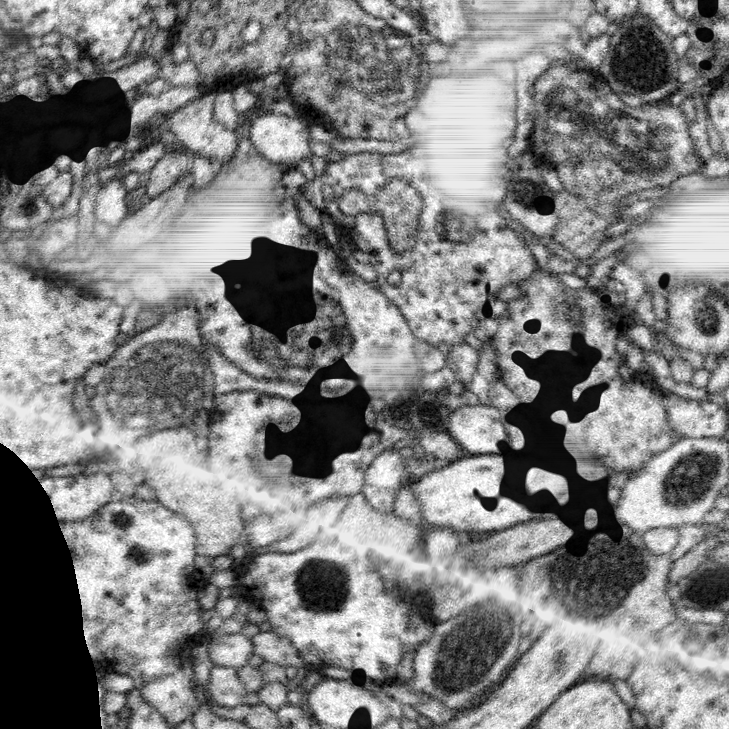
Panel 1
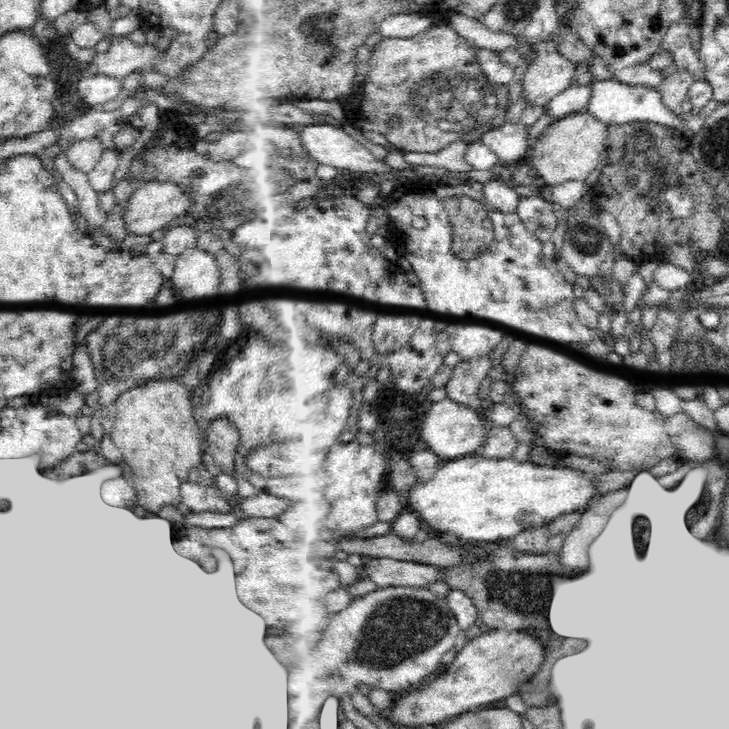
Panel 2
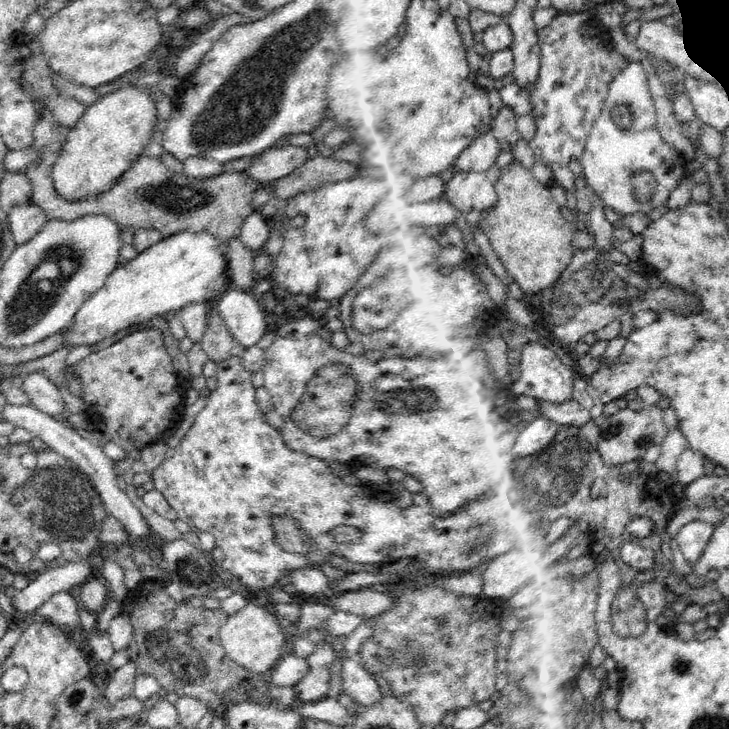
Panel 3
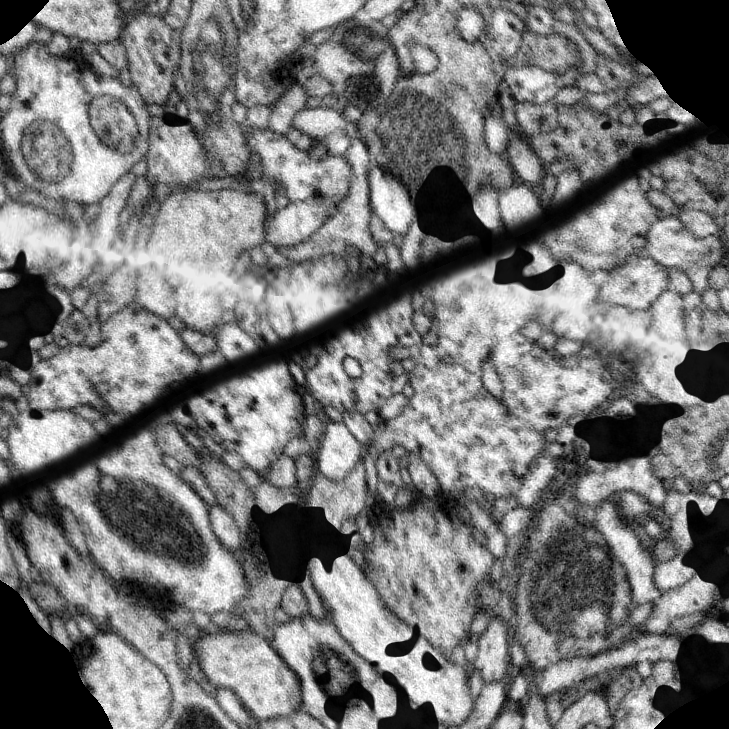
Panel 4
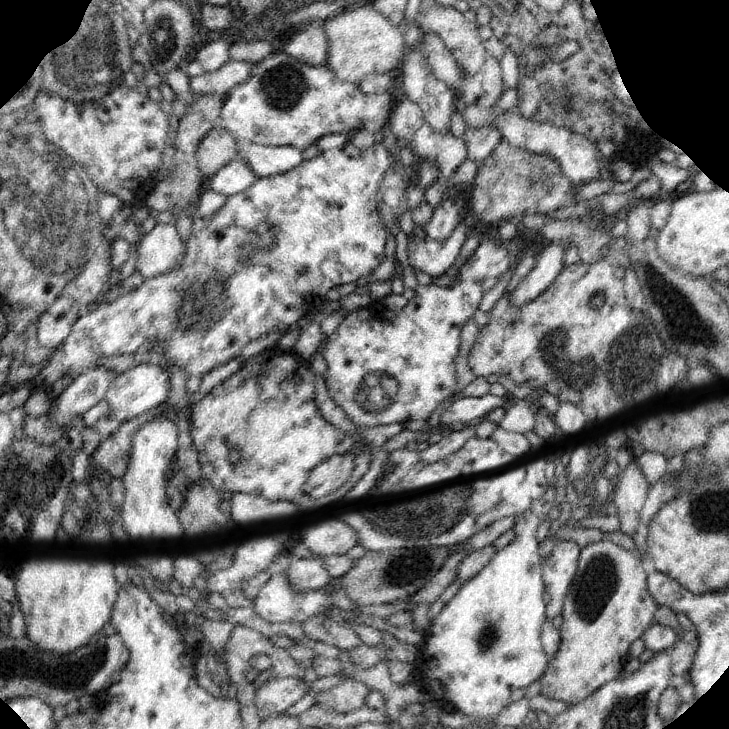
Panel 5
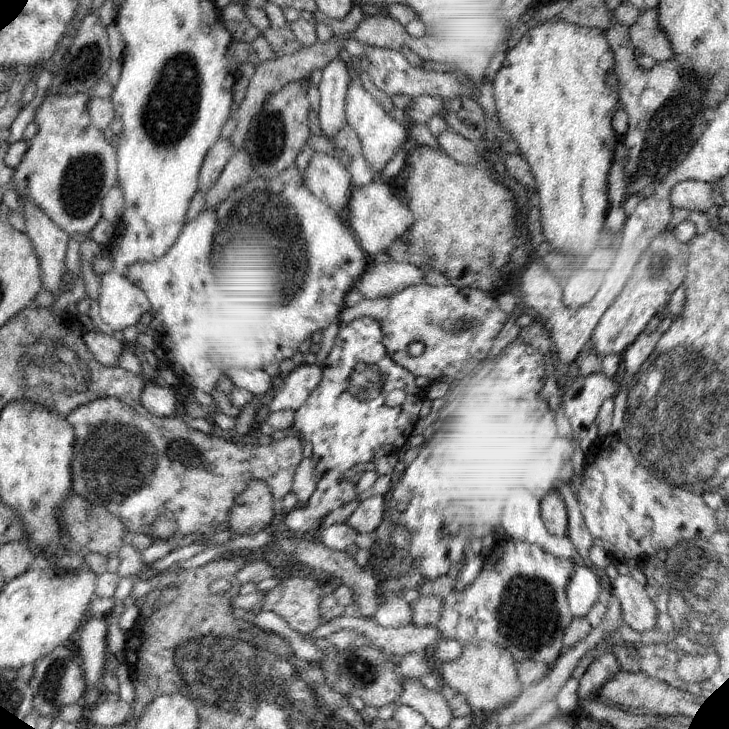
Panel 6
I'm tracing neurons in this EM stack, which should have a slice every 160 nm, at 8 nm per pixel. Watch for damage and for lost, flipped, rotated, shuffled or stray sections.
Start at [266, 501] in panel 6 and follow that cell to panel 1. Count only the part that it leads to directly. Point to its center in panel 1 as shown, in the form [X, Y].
[694, 420]

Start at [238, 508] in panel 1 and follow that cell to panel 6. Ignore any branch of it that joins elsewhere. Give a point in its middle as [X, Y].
[465, 229]

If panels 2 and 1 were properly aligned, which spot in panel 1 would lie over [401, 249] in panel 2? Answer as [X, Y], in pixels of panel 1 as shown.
[353, 242]

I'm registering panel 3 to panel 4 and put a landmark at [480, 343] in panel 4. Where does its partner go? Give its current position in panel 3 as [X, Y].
[317, 514]

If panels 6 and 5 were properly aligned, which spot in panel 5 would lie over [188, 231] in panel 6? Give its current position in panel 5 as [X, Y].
[498, 526]

